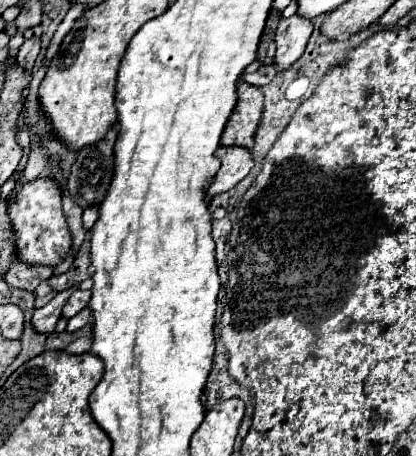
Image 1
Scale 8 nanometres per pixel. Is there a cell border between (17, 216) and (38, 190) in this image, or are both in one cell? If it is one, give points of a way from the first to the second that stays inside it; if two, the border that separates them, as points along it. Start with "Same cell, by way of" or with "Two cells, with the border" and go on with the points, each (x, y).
Same cell, by way of (34, 208)

